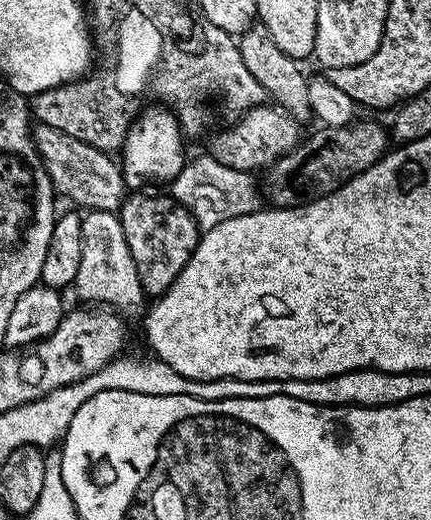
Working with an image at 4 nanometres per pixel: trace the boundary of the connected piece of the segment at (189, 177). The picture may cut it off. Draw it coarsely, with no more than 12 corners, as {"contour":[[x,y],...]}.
{"contour":[[190,159],[173,197],[200,231],[260,209],[248,171]]}

